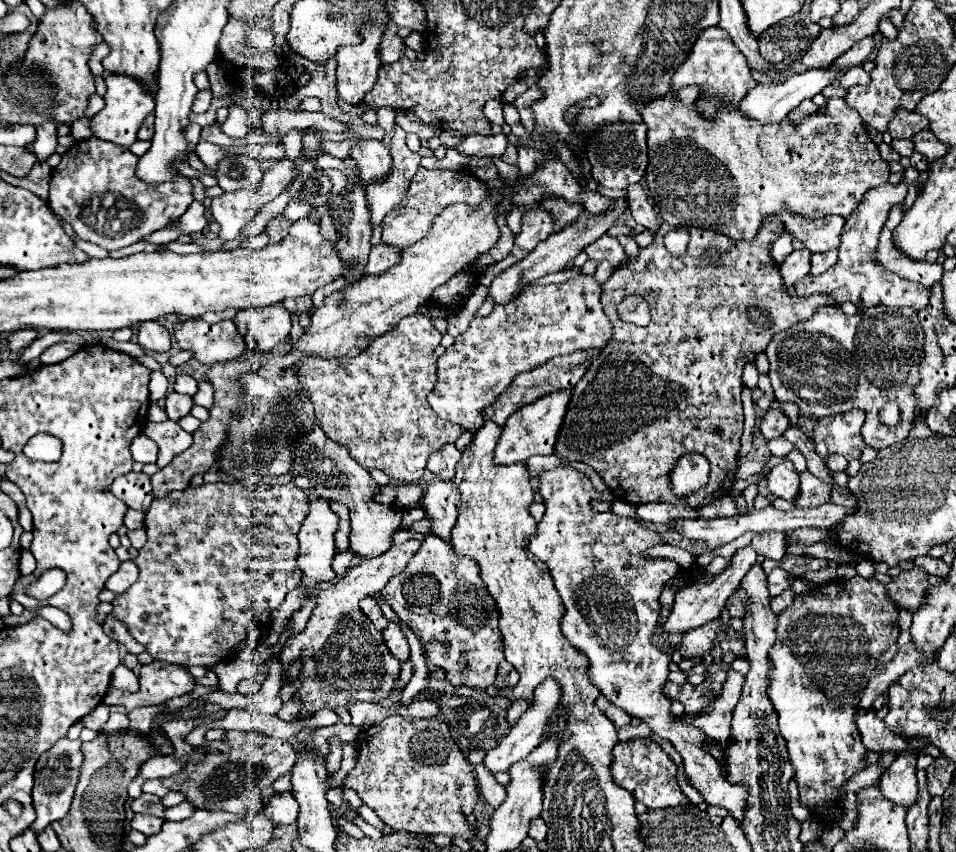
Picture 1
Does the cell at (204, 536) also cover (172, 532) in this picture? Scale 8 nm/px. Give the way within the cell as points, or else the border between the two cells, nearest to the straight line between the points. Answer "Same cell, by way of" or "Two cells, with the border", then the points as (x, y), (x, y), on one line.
Same cell, by way of (186, 528)

